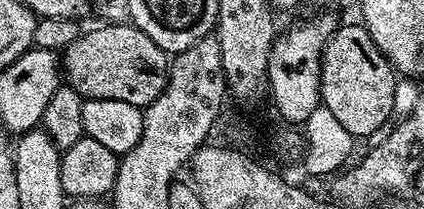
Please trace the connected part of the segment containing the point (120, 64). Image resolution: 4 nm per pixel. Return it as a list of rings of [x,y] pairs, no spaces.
[[[132,22],[105,23],[97,25],[94,31],[86,30],[63,52],[63,79],[75,93],[81,95],[82,100],[106,99],[107,101],[127,101],[127,105],[135,105],[142,109],[150,107],[163,93],[163,89],[169,80],[169,69],[171,66],[170,56],[147,33],[143,33]]]

